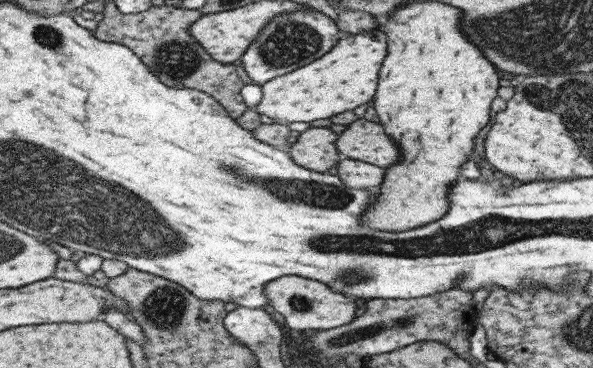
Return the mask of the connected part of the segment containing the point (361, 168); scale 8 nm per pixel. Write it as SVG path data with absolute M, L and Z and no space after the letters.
M343 157L337 162L333 172L348 188L378 186L382 182L382 176L384 176L384 170L378 166Z

